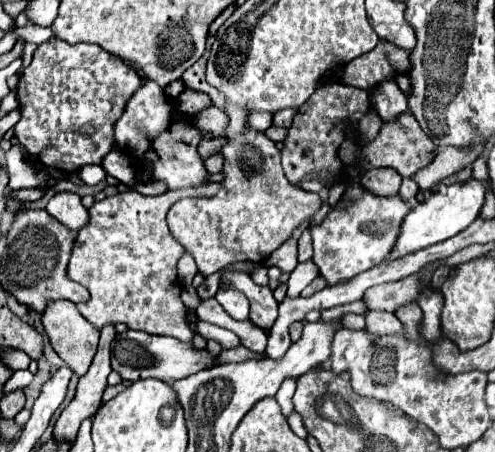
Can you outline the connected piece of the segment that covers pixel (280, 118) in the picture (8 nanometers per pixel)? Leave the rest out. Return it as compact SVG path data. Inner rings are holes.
M285 109L281 113L275 113L273 115L273 127L289 127L293 121L293 115L295 115L295 109Z

